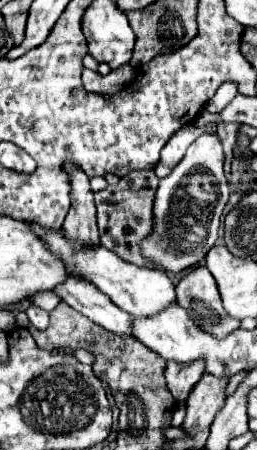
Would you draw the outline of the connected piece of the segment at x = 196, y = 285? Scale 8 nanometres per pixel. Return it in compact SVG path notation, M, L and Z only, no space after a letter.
M198 266L196 270L188 272L176 286L176 296L178 304L186 308L192 320L196 320L204 332L216 338L224 338L240 326L238 320L226 316L216 280L206 266Z

